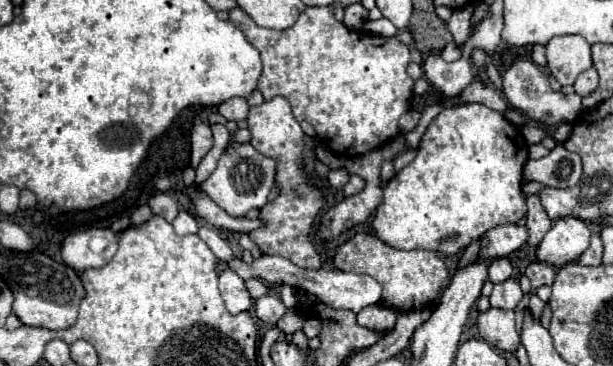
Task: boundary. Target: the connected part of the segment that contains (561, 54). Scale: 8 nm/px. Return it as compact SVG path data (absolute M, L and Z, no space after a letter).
M556 36L546 44L550 74L562 84L574 84L578 74L592 68L590 44L582 36Z

